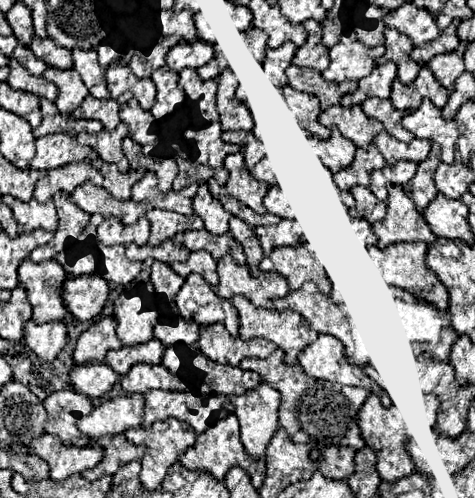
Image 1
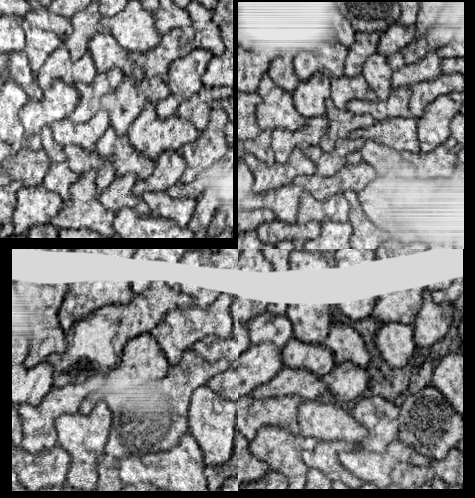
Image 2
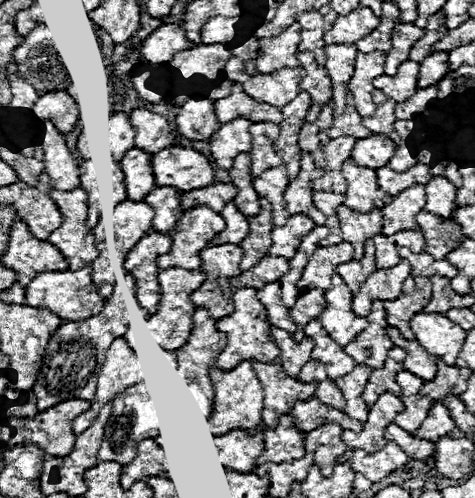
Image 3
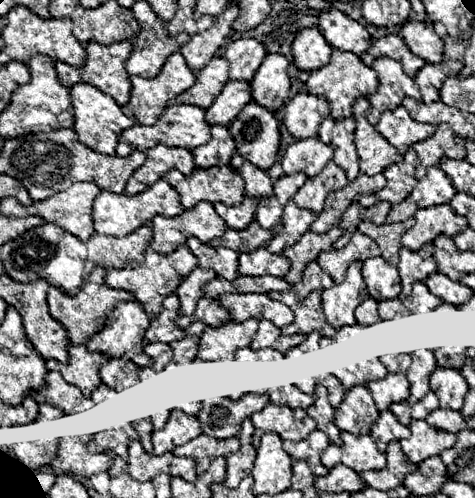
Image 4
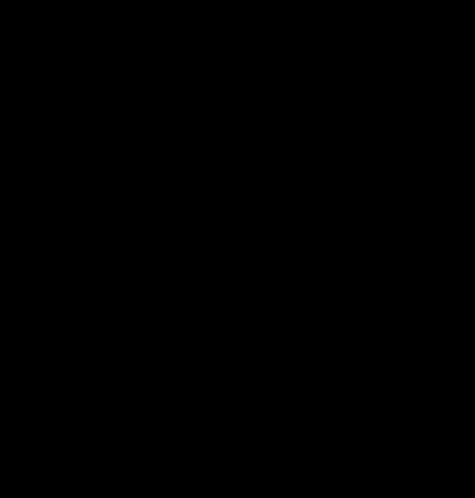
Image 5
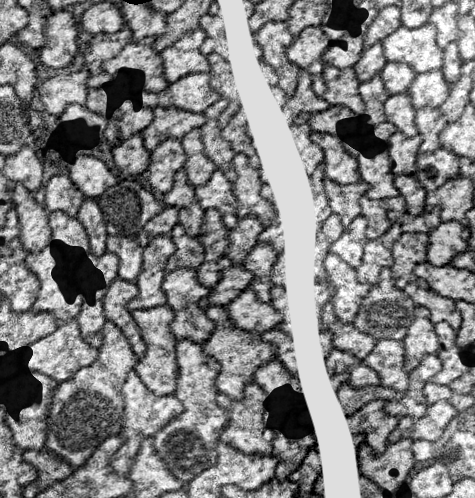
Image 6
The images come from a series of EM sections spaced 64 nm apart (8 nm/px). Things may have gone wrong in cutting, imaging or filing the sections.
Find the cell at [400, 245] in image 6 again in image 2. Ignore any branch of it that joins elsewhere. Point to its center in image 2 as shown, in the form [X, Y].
[177, 43]

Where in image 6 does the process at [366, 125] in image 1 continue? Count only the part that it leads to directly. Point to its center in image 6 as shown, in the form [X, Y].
[385, 312]

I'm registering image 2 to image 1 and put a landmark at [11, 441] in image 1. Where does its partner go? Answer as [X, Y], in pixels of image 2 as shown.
[434, 449]

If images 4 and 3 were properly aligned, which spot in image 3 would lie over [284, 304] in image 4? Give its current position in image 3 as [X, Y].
[333, 242]

